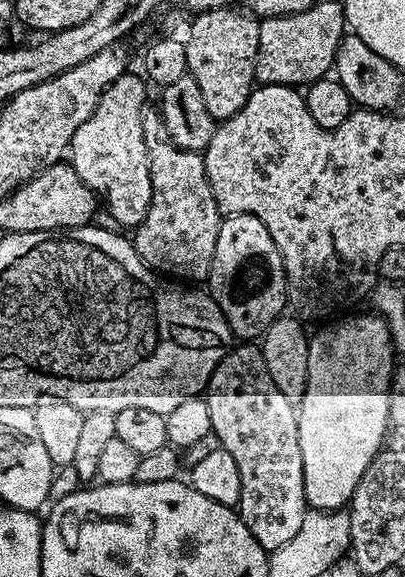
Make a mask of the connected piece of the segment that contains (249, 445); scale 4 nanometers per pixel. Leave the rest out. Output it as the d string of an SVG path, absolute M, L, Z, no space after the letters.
M253 342L234 345L220 360L206 384L205 399L211 419L210 431L216 434L221 447L231 454L239 469L240 500L236 509L240 520L252 537L265 549L266 553L295 538L296 531L303 526L309 511L306 502L305 475L303 474L302 447L299 446L298 420L294 403L271 379L267 362L263 359L260 347Z

